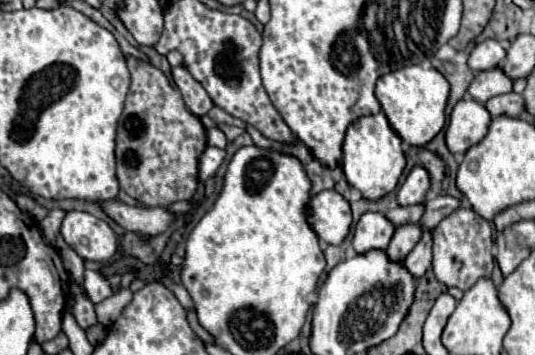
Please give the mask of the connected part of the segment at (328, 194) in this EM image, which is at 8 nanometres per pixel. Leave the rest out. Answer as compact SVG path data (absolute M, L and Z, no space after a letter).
M323 190L311 196L307 204L307 222L325 244L341 244L351 230L349 202L335 190Z

